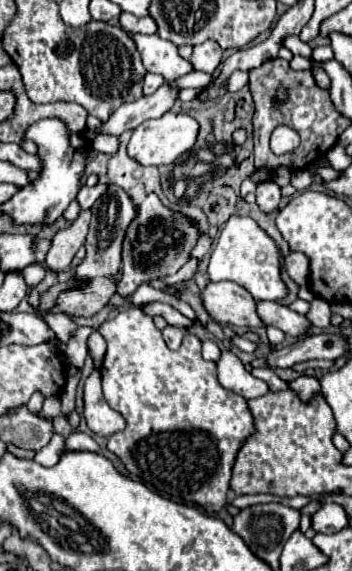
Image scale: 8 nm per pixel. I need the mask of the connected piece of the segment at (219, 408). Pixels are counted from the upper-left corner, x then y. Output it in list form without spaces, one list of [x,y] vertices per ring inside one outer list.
[[[140,307],[120,311],[116,317],[106,319],[98,331],[108,343],[100,367],[104,397],[108,405],[126,419],[126,427],[108,437],[108,449],[118,455],[134,479],[140,479],[156,493],[178,503],[200,505],[210,515],[218,513],[226,505],[234,455],[246,441],[246,435],[254,431],[254,419],[250,419],[250,411],[246,411],[246,399],[218,383],[216,363],[202,359],[202,343],[196,335],[186,333],[182,347],[170,351],[162,339],[162,331],[156,329],[152,317]]]

